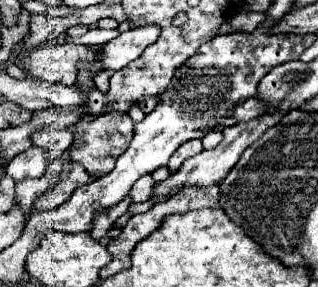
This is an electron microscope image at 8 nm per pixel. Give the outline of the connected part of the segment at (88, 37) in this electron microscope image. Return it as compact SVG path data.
M94 28L80 37L67 36L65 41L80 45L103 45L116 38L119 34L117 29L102 30Z

